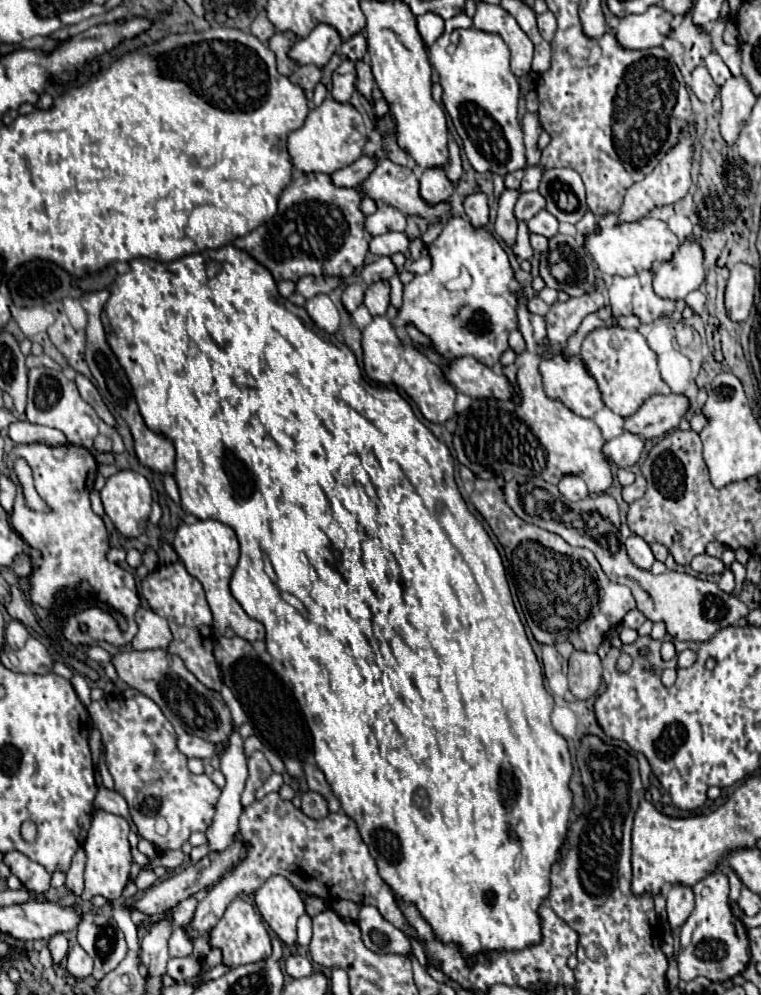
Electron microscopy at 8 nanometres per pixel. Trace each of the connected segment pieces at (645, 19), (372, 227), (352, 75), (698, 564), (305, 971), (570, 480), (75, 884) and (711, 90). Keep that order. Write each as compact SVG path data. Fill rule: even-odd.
M660 5L650 7L642 15L626 15L616 27L618 45L624 49L652 49L660 47L670 31L670 13Z
M384 205L380 207L376 213L368 215L366 221L364 221L364 229L376 237L376 235L382 235L382 233L388 233L388 231L404 231L406 227L406 215L390 205Z
M342 61L340 67L334 71L332 77L332 99L338 103L348 103L354 91L354 81L356 81L356 71L352 61Z
M698 555L692 559L690 567L696 571L696 573L702 573L702 575L712 575L712 573L722 573L724 571L724 565L720 559L714 559L710 555Z
M290 955L286 959L286 973L294 979L300 979L300 977L310 977L314 973L314 969L312 969L312 963L308 957Z
M566 475L560 483L558 483L558 489L564 497L568 497L570 501L580 501L584 497L588 497L588 489L586 489L586 483L576 477L576 475Z
M80 849L74 859L72 859L72 865L70 865L70 871L66 873L66 887L74 893L74 895L80 895L82 889L84 889L84 863L86 863L86 855L84 851Z
M700 65L700 67L696 67L696 69L692 71L690 89L692 89L692 93L694 93L700 101L704 101L704 103L714 101L714 99L718 97L718 93L720 93L720 87L712 81L712 77L710 77L710 73L708 73L708 69L706 69L704 65Z

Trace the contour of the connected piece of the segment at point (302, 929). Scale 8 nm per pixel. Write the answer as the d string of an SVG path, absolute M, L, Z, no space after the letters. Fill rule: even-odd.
M302 915L298 919L298 945L308 947L312 939L312 919L308 915Z

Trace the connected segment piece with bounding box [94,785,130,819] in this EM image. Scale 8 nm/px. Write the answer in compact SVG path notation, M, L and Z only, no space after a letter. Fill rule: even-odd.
M104 785L98 787L96 799L94 799L94 809L104 809L108 813L114 813L114 815L120 815L124 819L130 819L130 811L128 811L126 799L116 791L108 791Z

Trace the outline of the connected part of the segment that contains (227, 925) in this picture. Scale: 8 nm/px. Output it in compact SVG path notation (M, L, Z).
M240 897L230 903L224 917L212 929L210 945L220 947L222 953L224 953L224 963L232 965L232 967L238 967L238 965L244 965L244 963L258 963L258 961L264 961L266 957L272 955L270 935L268 935L266 927L262 925L258 911Z

